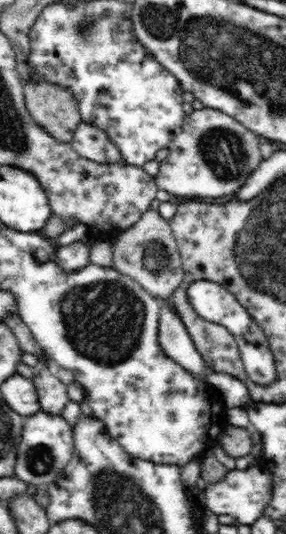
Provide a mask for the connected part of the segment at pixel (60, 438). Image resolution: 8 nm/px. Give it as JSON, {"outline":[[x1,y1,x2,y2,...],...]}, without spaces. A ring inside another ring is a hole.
{"outline":[[40,410,27,416,17,445,16,479,41,488,55,482,75,453,73,436,72,426,61,415]]}

